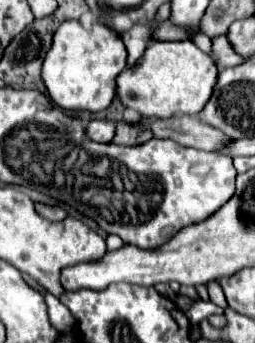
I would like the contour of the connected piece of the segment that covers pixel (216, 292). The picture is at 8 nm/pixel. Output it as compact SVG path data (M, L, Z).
M217 282L207 284L207 290L209 290L209 298L211 298L211 302L213 302L213 304L217 304L217 306L221 306L221 308L225 308L225 306L227 306L225 294L223 294L223 290L219 288L219 284L217 284Z

